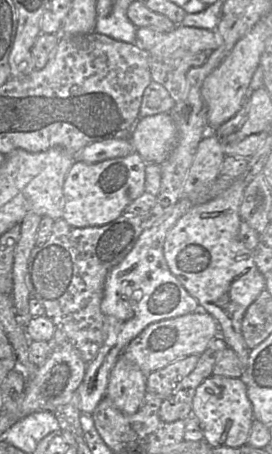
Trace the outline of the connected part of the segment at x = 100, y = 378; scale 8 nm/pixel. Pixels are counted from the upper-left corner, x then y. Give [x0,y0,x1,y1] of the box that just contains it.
[77,175,233,414]

